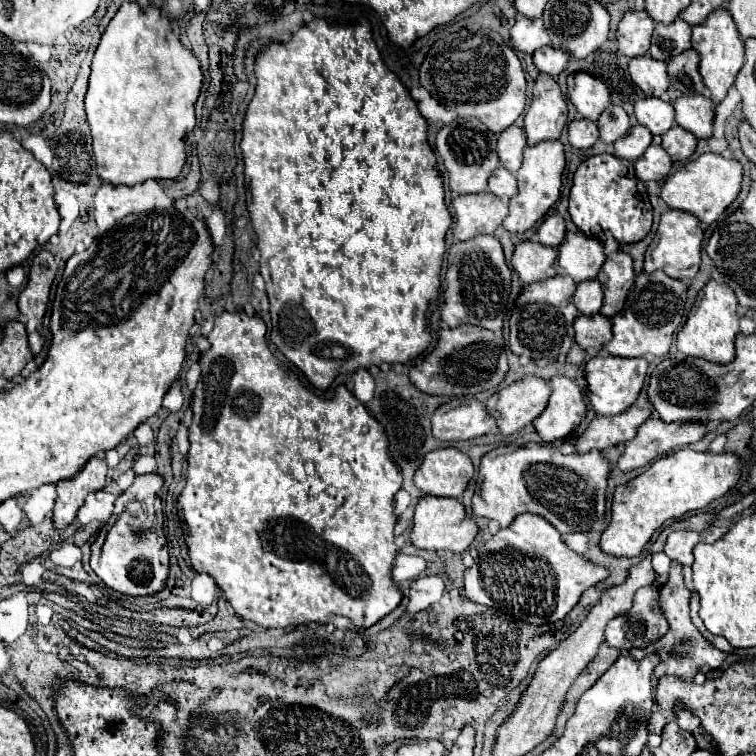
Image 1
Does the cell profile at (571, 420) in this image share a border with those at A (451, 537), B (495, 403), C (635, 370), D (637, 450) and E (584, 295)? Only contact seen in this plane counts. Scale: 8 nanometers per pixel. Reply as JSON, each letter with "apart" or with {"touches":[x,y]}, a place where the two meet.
{"A":"apart","B":{"touches":[547,402]},"C":{"touches":[586,401]},"D":"apart","E":"apart"}

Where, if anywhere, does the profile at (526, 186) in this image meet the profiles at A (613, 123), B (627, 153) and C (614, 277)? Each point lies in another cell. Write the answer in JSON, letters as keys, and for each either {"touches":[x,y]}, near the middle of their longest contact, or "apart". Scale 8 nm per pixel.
{"A":"apart","B":"apart","C":"apart"}

